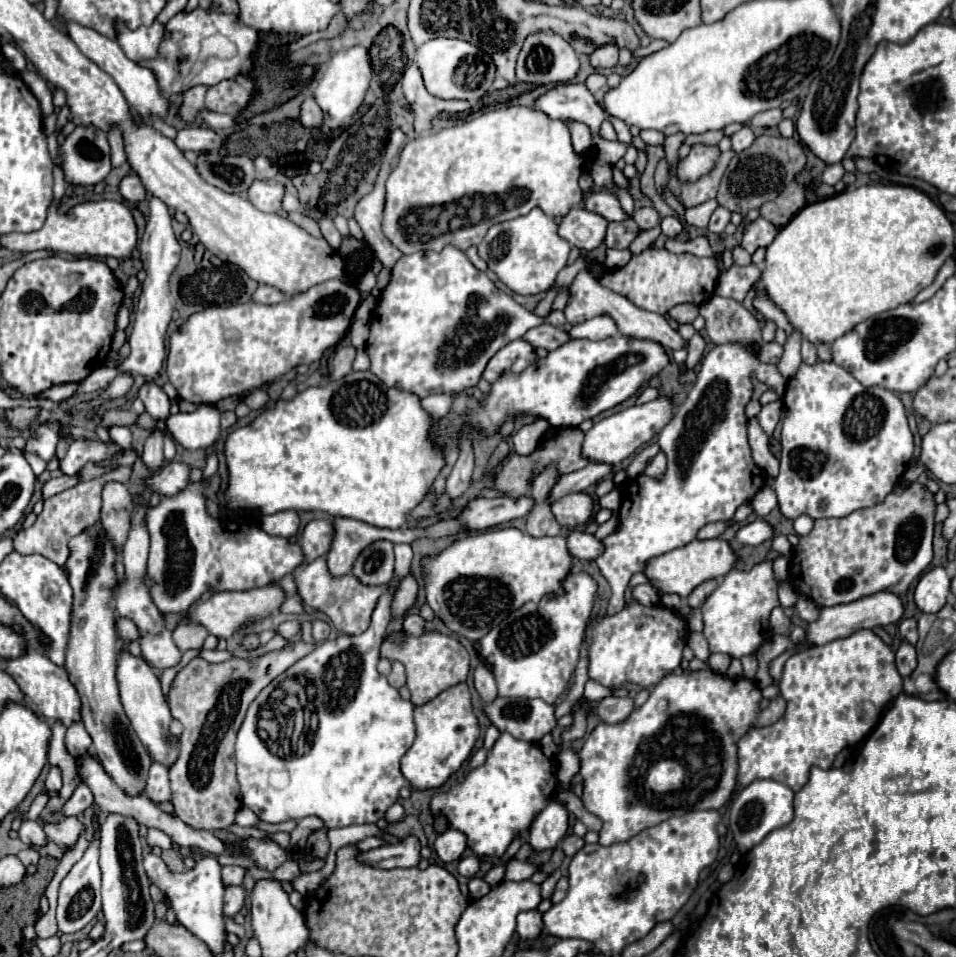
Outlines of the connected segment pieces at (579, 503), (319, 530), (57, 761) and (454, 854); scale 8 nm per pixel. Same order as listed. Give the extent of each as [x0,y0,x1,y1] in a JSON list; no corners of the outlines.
[[552,493,594,531],[300,519,332,563],[48,721,80,799],[434,829,466,863]]

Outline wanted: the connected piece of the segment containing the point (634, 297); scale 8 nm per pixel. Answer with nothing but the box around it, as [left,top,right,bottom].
[600,247,718,315]

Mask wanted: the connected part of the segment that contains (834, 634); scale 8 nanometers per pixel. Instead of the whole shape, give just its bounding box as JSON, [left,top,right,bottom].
[806,591,902,645]

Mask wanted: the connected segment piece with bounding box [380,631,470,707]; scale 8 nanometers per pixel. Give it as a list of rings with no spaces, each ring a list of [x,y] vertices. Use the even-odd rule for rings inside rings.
[[[424,633],[420,637],[406,637],[406,643],[402,647],[396,647],[390,639],[384,641],[382,657],[388,657],[390,661],[400,661],[406,667],[406,677],[408,677],[408,689],[412,693],[412,705],[424,705],[430,699],[434,699],[438,693],[446,691],[448,687],[454,687],[468,677],[468,651],[460,645],[458,639],[442,633]]]

